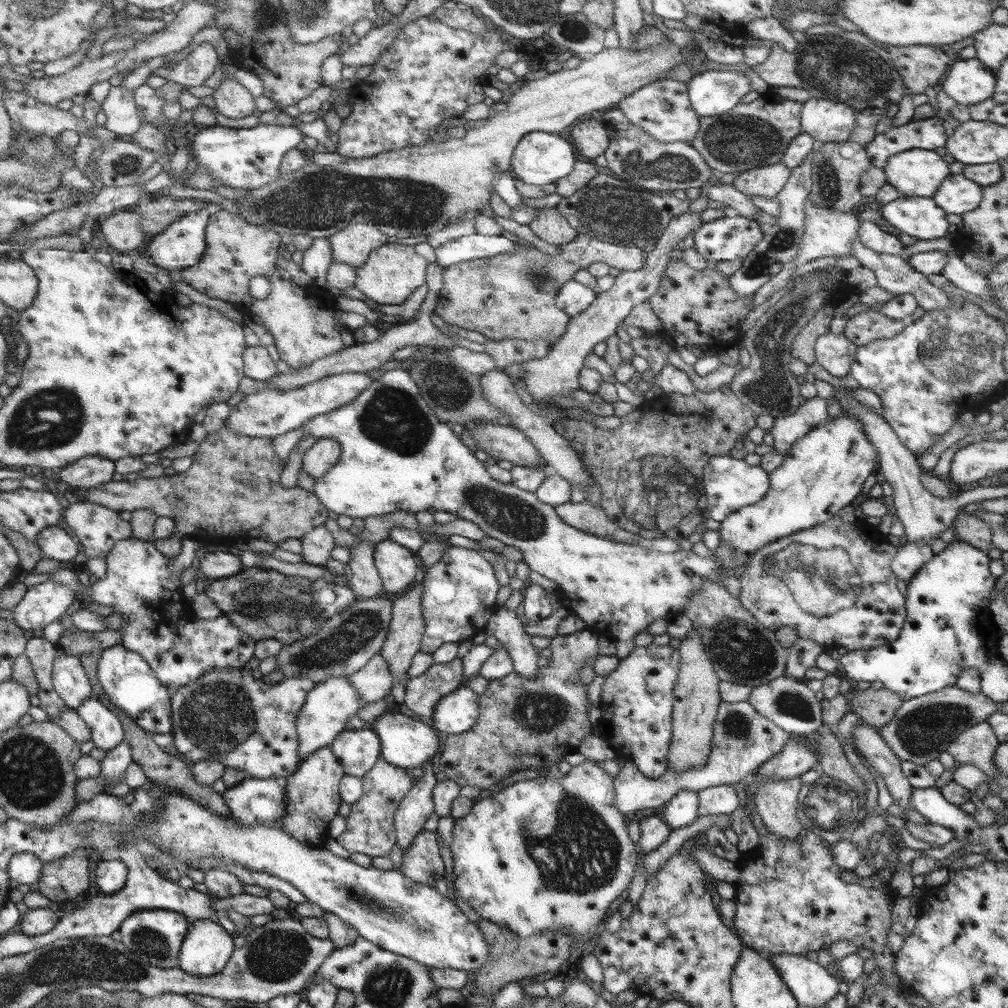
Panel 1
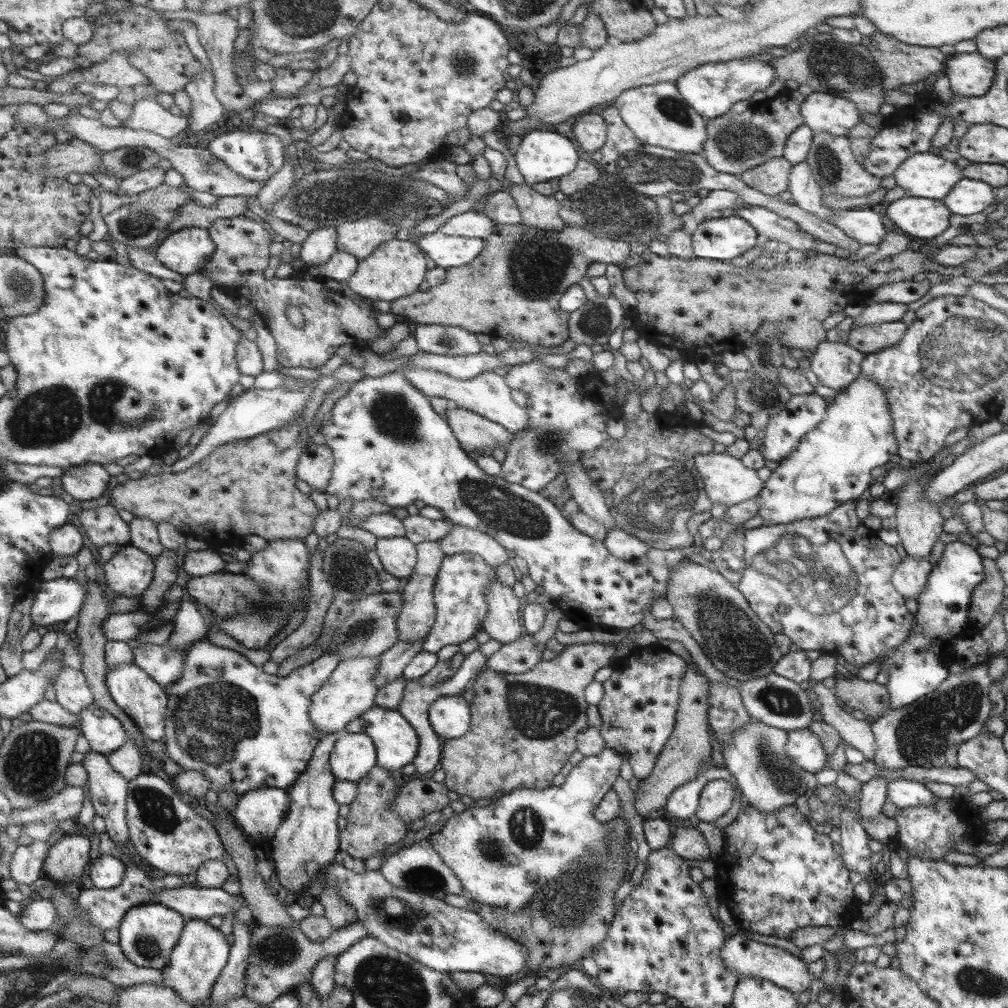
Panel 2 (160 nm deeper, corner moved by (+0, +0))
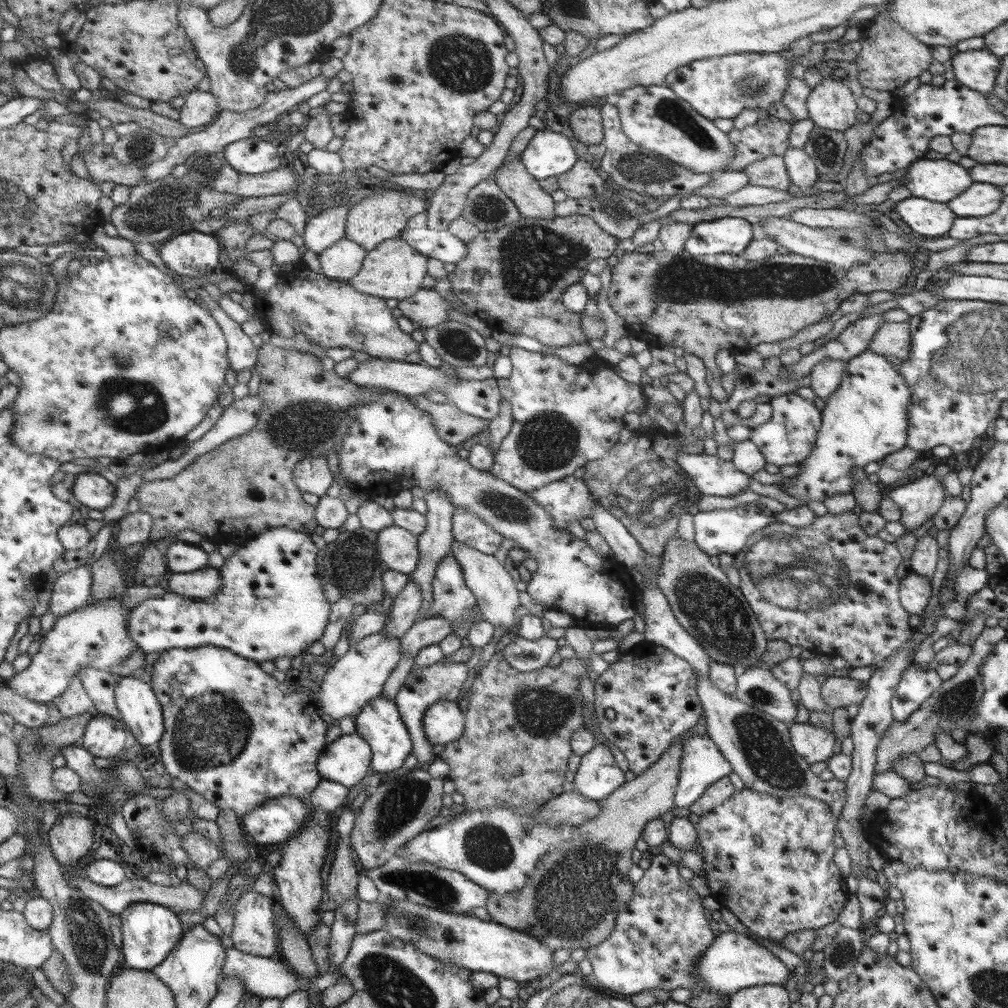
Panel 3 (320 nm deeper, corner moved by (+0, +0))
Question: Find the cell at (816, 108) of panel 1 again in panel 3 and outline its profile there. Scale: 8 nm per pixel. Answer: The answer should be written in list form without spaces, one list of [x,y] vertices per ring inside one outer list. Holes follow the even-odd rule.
[[[824,79],[807,100],[810,119],[819,127],[844,132],[856,122],[856,100],[850,88],[840,80]]]

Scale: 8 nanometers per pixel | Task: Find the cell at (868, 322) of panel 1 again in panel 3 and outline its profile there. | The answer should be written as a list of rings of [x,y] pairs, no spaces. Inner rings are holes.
[[[909,321],[902,323],[882,322],[879,333],[868,345],[867,351],[885,356],[893,365],[898,366],[908,361],[911,350]]]

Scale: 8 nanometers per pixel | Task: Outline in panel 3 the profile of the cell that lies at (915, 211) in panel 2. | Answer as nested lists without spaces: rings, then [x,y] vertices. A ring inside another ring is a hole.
[[[914,195],[897,202],[895,210],[914,233],[935,239],[949,235],[957,215],[947,204]]]

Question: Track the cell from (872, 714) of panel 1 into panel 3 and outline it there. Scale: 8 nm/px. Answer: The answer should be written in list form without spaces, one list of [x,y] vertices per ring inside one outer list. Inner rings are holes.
[[[845,673],[829,675],[820,689],[821,699],[829,706],[829,710],[846,708],[850,704],[858,704],[867,696],[867,684],[852,679]]]

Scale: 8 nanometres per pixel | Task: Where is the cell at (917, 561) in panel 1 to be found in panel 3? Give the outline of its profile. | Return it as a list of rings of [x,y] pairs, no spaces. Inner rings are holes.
[[[911,569],[900,581],[900,598],[909,614],[924,617],[924,610],[932,598],[932,586],[925,576],[916,574]]]

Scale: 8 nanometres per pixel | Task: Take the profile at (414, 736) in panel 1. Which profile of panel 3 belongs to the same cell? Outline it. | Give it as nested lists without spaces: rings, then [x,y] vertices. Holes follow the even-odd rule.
[[[379,695],[364,707],[356,716],[355,732],[372,746],[372,768],[377,773],[392,772],[398,770],[404,764],[407,756],[414,751],[414,743],[411,741],[411,733],[408,730],[399,706],[386,695]]]

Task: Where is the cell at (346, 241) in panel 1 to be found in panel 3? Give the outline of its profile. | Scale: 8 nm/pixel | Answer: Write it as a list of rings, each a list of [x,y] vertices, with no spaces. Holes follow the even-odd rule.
[[[399,188],[369,189],[361,195],[361,200],[351,207],[348,213],[345,236],[357,242],[367,252],[374,250],[376,246],[388,239],[400,236],[402,230],[406,229],[408,220],[420,212],[424,212],[426,204],[413,191]]]

